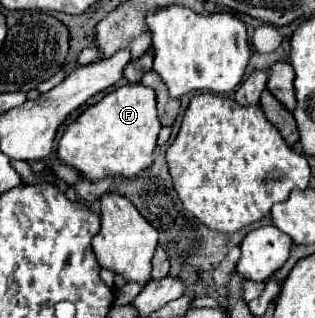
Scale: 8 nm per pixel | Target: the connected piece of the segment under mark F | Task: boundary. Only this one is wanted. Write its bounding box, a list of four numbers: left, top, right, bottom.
[57,83,161,181]

